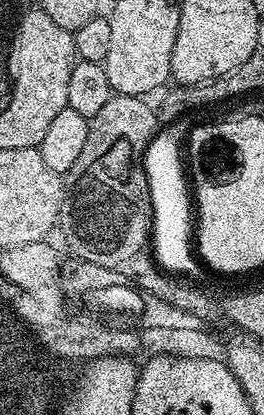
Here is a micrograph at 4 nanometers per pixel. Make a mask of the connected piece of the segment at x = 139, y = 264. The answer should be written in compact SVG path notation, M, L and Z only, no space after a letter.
M114 94L103 104L100 112L89 119L87 141L83 143L83 152L79 152L79 160L71 164L69 171L63 176L61 187L61 212L59 215L59 234L65 237L74 259L90 262L99 268L112 270L126 282L133 282L140 289L160 294L166 299L176 302L178 306L188 307L195 311L195 319L201 314L209 314L209 310L219 310L215 297L201 292L197 280L167 280L151 264L153 250L153 205L147 196L136 198L133 190L148 191L149 181L145 175L145 150L159 129L158 111L148 106L144 97L135 94Z

